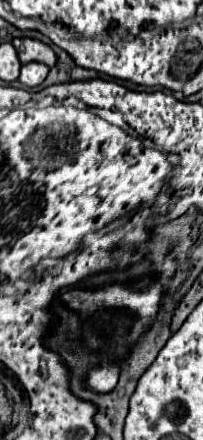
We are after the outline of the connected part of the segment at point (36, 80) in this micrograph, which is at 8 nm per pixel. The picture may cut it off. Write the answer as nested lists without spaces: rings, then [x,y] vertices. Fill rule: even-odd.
[[[29,62],[21,68],[21,76],[19,76],[19,82],[33,88],[33,86],[39,86],[43,84],[43,80],[47,78],[47,72],[49,68],[45,64],[39,64],[39,62]]]

